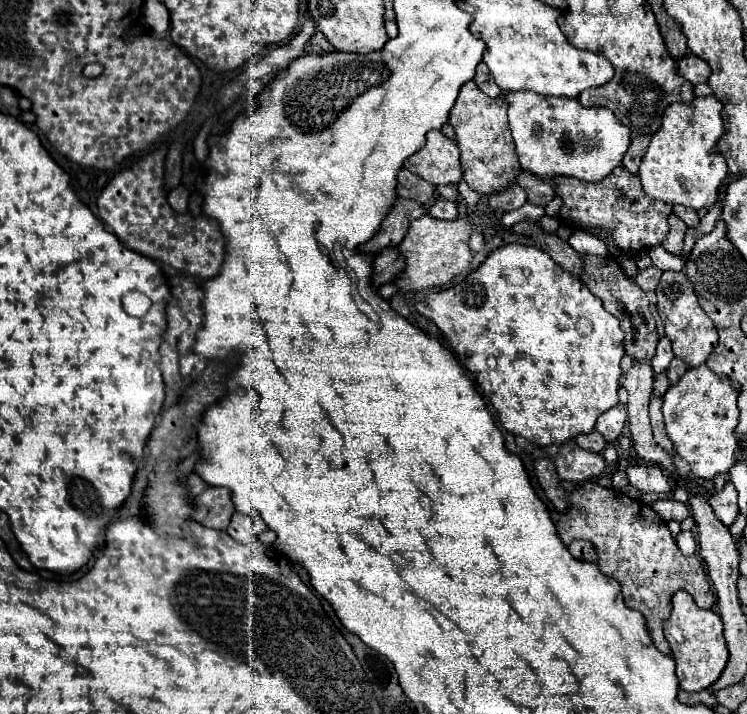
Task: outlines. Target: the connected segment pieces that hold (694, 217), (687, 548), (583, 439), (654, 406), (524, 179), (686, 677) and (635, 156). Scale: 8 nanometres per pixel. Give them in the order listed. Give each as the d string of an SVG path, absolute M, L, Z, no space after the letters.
M674 206L674 214L688 226L688 228L696 228L698 222L700 222L700 216L694 208L688 208L688 206Z
M680 532L680 534L676 536L676 542L678 542L682 554L692 556L692 554L696 552L696 538L694 538L692 532Z
M592 430L590 434L580 434L580 436L576 436L576 444L582 446L584 450L592 450L592 452L596 452L596 454L600 454L600 452L606 448L606 440L604 440L596 430Z
M652 398L650 402L650 420L652 420L652 430L654 430L654 438L656 442L676 460L678 454L672 446L672 440L666 436L664 432L664 418L662 418L662 398Z
M522 170L522 172L516 176L514 182L526 190L530 204L548 206L550 200L554 198L554 188L552 188L552 184L546 182L546 180L542 180L542 178L536 178L536 174L530 174L530 172Z
M676 592L672 598L672 614L664 622L664 636L676 660L676 674L684 692L700 692L710 688L728 662L728 648L722 636L722 620L714 610L702 610L688 592Z
M646 134L646 136L636 136L636 138L632 140L632 144L630 144L630 148L628 148L628 152L626 152L624 160L622 160L622 166L624 166L630 174L638 174L638 166L640 166L640 160L642 160L644 152L646 152L648 142L650 142L650 136L648 136L648 134Z

